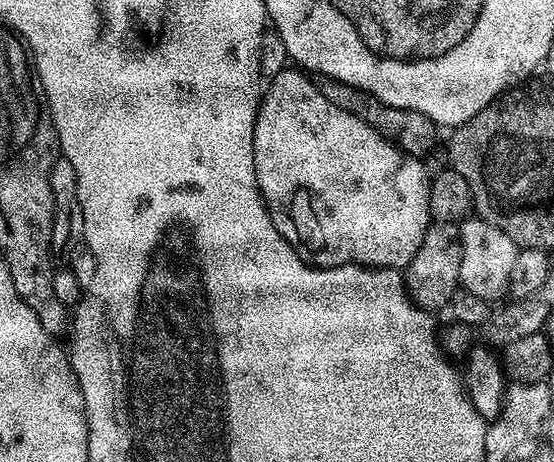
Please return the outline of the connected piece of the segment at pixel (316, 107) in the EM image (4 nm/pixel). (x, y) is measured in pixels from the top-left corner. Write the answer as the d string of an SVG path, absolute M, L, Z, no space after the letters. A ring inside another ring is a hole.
M287 67L269 82L268 88L265 90L258 106L258 118L254 124L254 170L258 180L258 189L262 192L262 199L266 202L266 207L270 211L274 226L287 239L293 238L293 233L298 232L299 239L306 241L310 237L311 221L319 237L318 250L311 257L308 257L309 264L315 267L348 265L351 262L371 267L386 267L391 263L398 263L394 261L408 263L416 255L416 251L426 234L426 229L432 223L430 215L430 181L428 180L428 173L426 177L425 167L422 166L425 164L417 157L406 156L402 150L396 148L391 141L386 140L381 133L378 133L368 123L364 123L356 115L352 115L348 111L328 103L328 99L323 95L321 88L317 84L314 86L309 80L313 81L305 72L294 67ZM305 201L310 204L310 213L308 210L302 209L302 204Z

